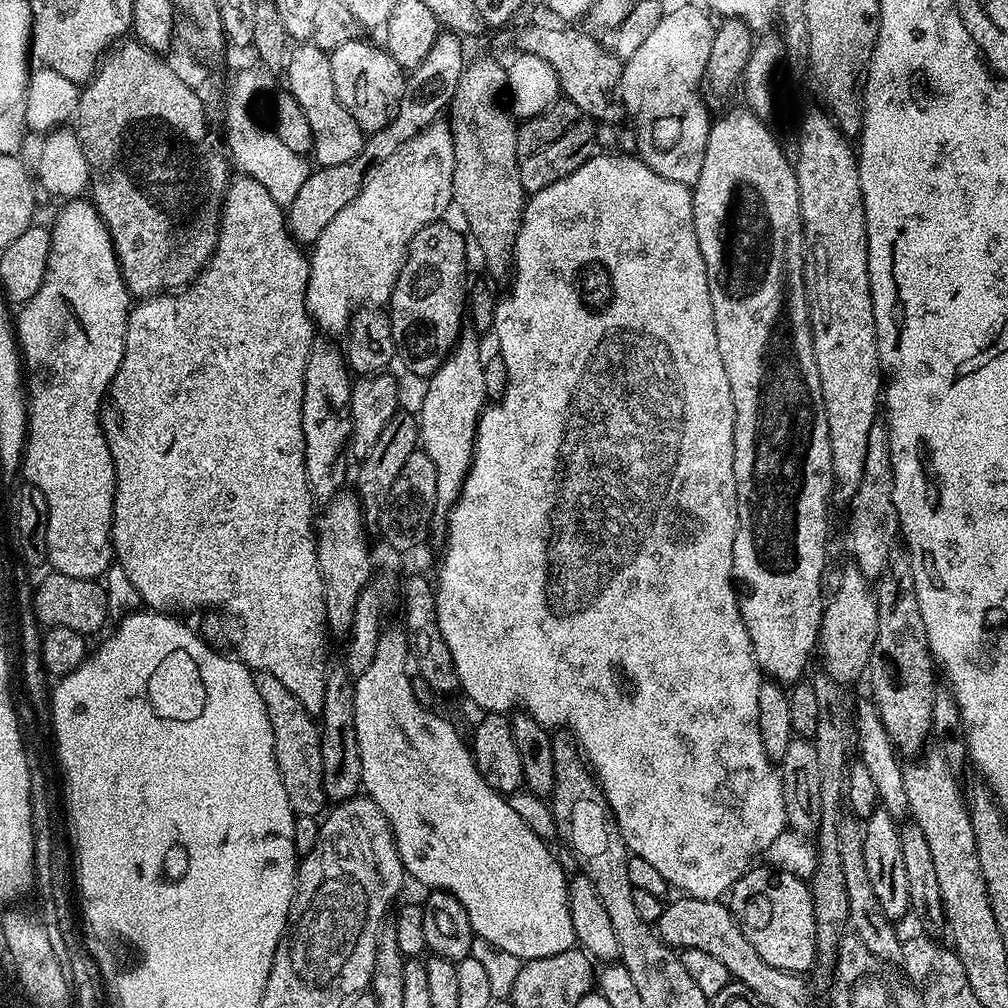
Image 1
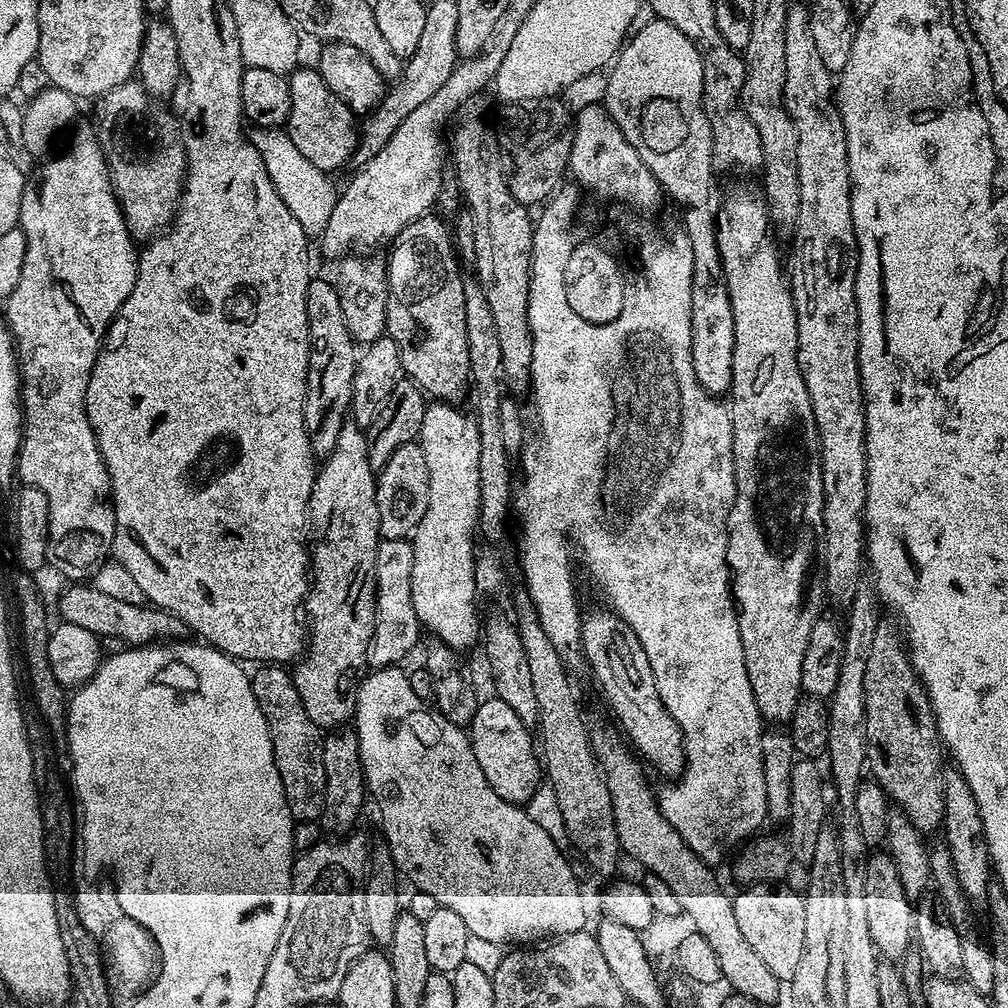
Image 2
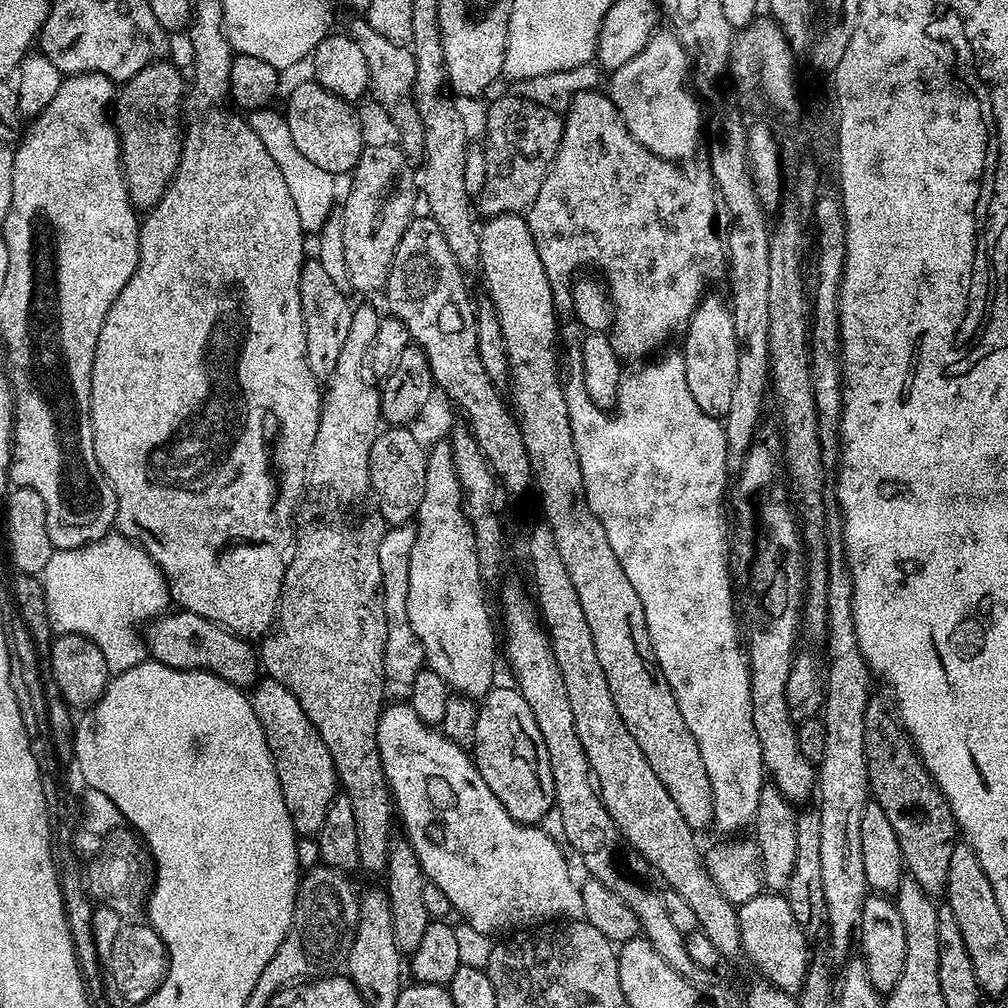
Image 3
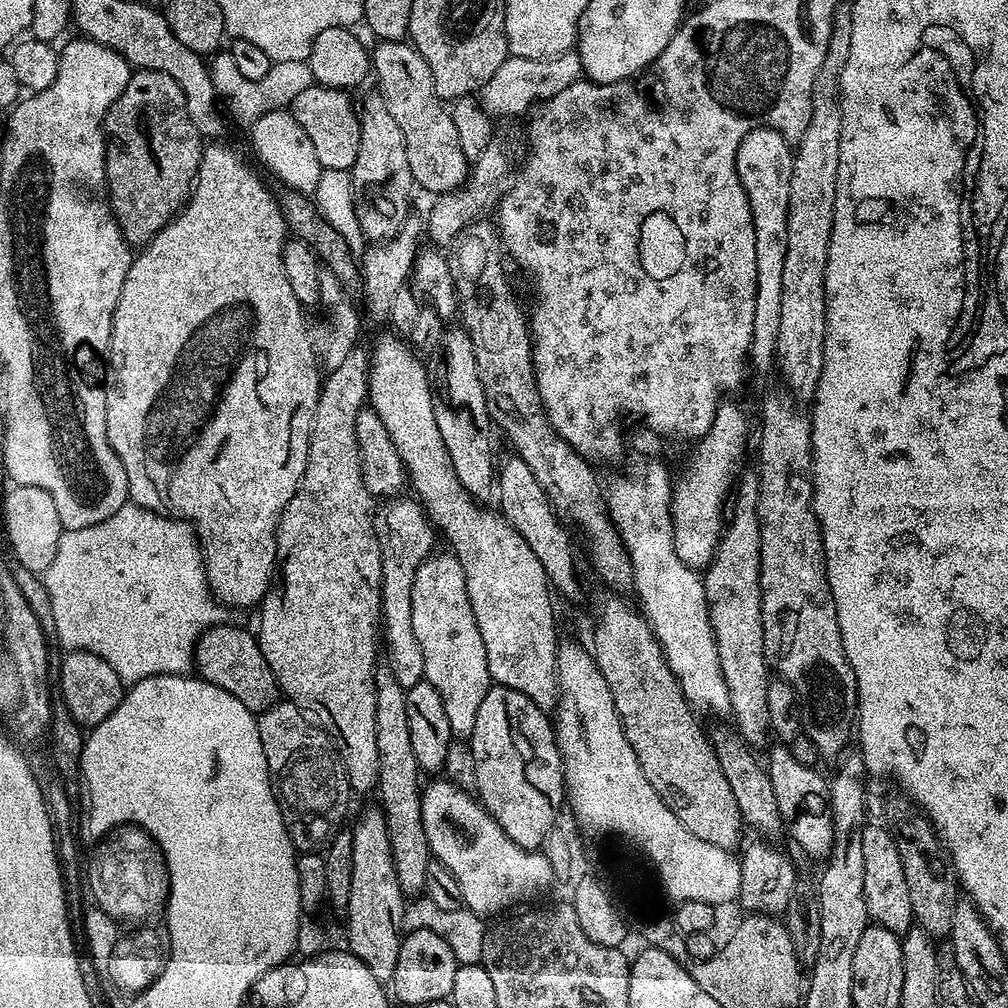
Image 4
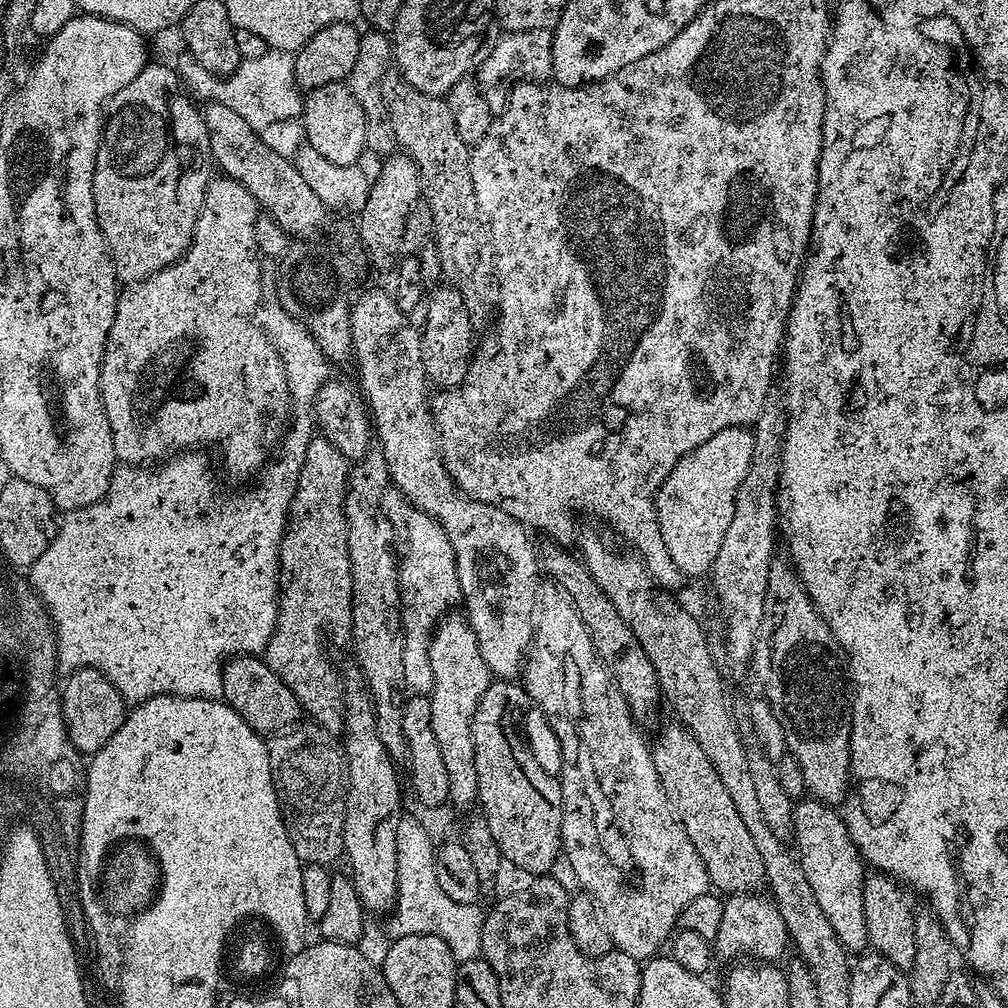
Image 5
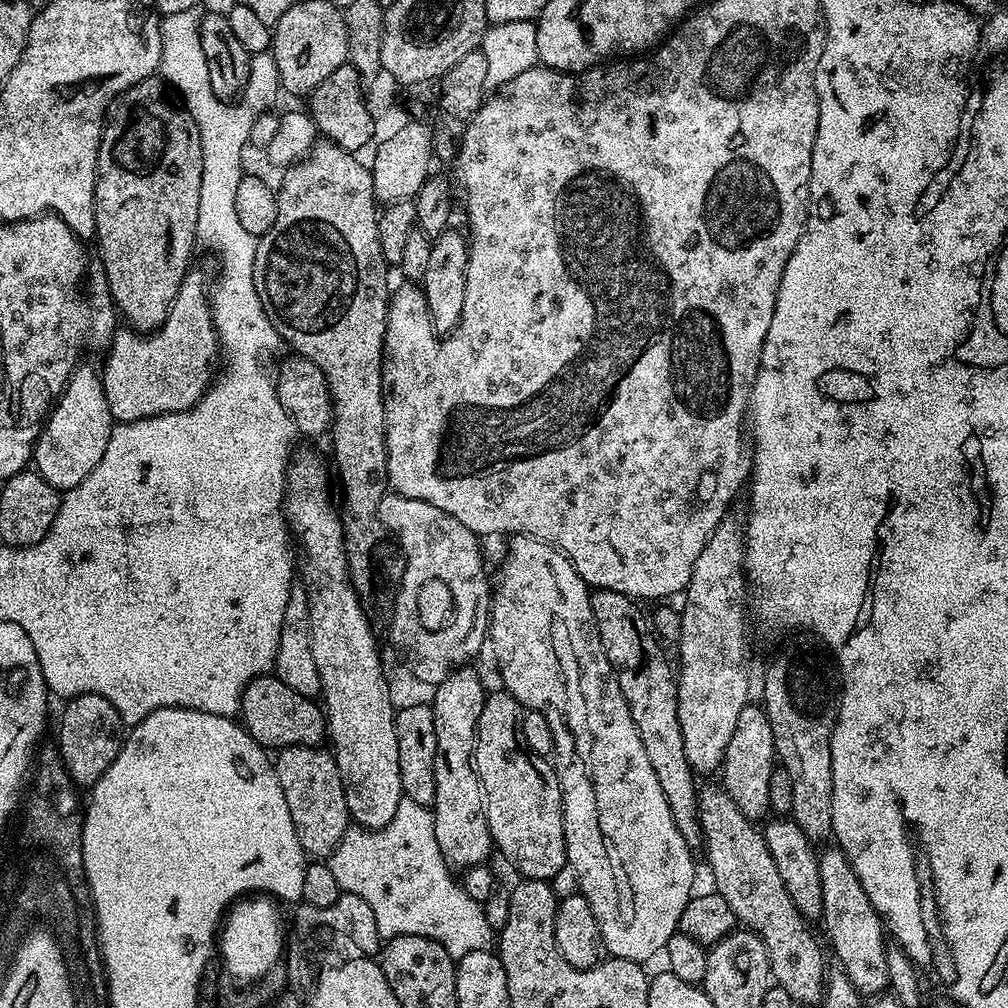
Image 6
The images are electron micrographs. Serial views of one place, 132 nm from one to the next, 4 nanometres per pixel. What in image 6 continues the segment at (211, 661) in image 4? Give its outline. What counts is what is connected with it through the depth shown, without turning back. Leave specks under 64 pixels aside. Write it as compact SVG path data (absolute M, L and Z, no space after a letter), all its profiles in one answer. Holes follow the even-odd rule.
M275 674L255 676L248 683L240 699L239 715L244 727L265 750L290 746L314 748L323 745L330 736L325 709L313 697L290 690L290 686L286 686L286 682L279 680Z

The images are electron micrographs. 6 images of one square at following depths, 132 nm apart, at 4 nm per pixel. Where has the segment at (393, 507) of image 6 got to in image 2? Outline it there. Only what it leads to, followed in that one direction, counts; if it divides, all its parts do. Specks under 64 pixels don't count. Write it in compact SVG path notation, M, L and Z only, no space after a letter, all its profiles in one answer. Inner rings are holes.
M381 539L378 554L374 558L376 575L376 632L368 647L369 669L391 668L399 665L416 648L422 625L414 614L412 601L412 575L414 574L414 550L411 539Z

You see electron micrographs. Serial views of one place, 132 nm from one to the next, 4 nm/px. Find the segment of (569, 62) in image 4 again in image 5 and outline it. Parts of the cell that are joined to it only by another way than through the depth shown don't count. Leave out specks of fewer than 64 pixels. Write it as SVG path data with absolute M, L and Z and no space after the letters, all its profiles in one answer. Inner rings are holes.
M551 29L503 33L496 40L494 49L476 71L476 81L482 96L490 105L494 116L500 115L508 105L509 94L516 84L542 82L551 77L553 46Z

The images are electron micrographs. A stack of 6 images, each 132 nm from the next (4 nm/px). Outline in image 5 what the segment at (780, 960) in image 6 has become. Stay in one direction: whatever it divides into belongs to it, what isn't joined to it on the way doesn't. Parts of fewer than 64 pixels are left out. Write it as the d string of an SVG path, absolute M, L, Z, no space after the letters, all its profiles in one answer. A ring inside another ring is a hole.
M671 723L657 734L656 741L651 741L652 761L670 806L676 811L686 834L690 834L690 842L694 842L694 850L698 850L706 866L709 885L720 894L759 889L759 884L765 883L762 857L758 855L758 849L754 847L722 778L718 778L714 762L706 758L706 750L698 746L698 738L694 738L683 723Z

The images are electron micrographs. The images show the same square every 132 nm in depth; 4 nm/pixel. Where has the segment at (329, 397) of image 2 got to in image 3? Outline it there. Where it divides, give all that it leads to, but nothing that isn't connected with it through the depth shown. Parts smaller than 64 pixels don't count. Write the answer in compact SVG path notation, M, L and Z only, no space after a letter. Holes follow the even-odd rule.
M305 259L298 278L298 290L304 315L308 365L317 378L327 378L338 362L338 354L342 354L346 334L350 334L353 305L348 304L343 290L336 285L331 270L320 260Z

